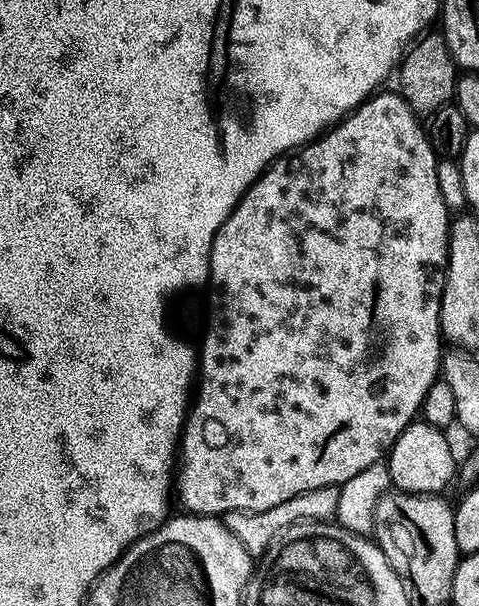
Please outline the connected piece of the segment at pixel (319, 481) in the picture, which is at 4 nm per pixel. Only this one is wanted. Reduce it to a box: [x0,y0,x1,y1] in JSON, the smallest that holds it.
[175,90,451,518]

